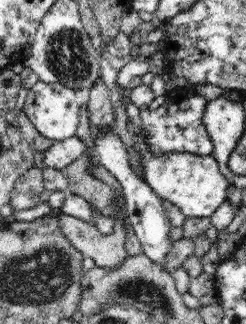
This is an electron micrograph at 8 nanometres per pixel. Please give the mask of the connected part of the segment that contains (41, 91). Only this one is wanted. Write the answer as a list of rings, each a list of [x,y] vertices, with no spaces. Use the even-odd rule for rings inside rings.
[[[38,80],[28,90],[23,111],[41,135],[51,141],[64,141],[76,135],[80,105],[76,93],[61,83]]]

